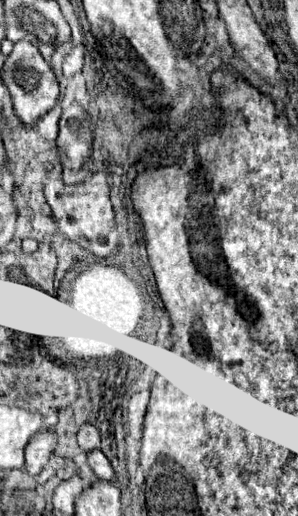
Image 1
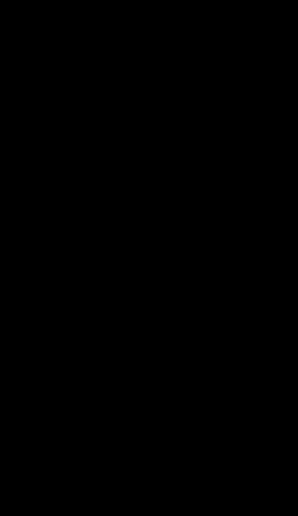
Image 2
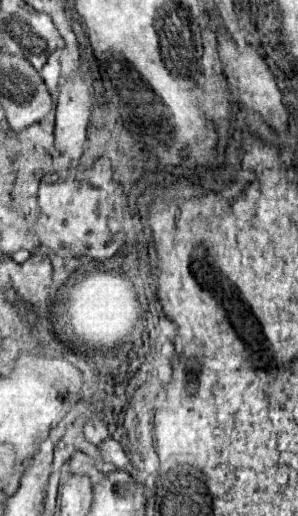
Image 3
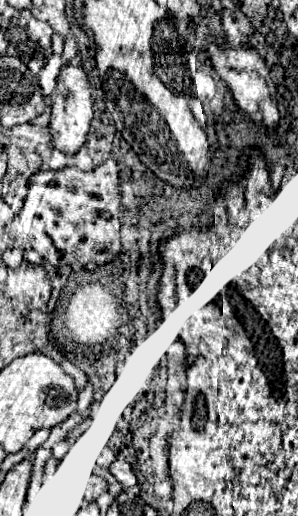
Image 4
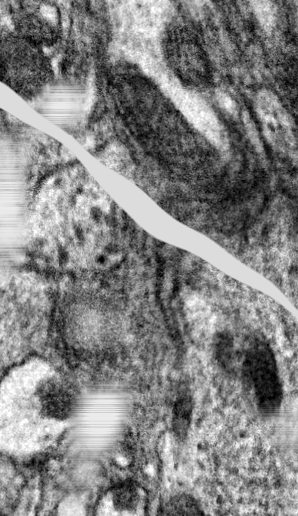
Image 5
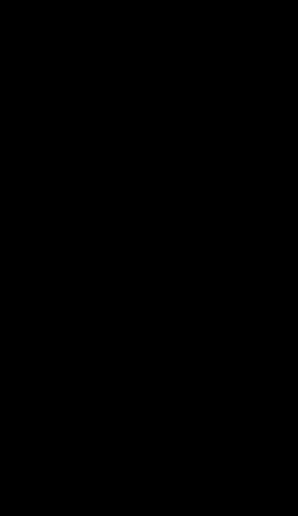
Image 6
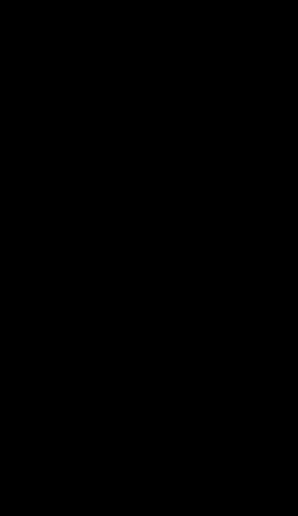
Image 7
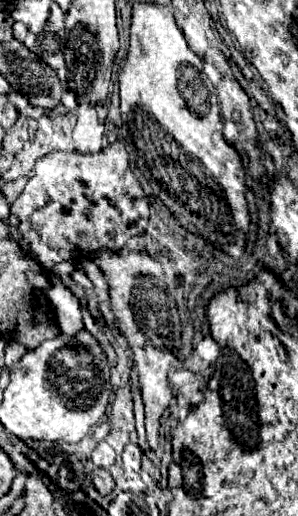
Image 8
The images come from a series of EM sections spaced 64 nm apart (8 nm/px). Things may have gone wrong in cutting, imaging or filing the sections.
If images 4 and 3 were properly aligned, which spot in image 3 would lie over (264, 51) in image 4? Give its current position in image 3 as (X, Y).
(274, 76)

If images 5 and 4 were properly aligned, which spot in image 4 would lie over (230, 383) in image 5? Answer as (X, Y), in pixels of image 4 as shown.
(239, 375)

